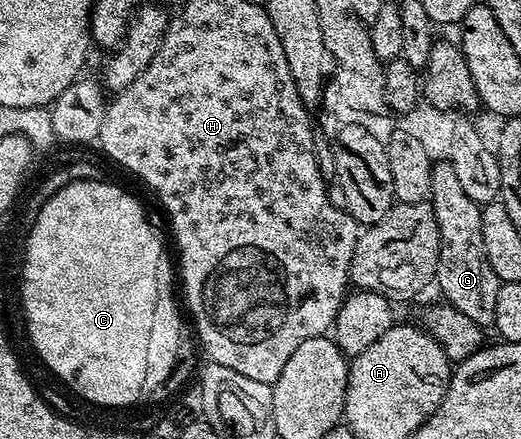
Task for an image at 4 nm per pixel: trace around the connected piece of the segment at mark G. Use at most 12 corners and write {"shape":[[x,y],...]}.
{"shape":[[451,162],[432,165],[435,282],[446,305],[494,327],[501,283],[481,206]]}

